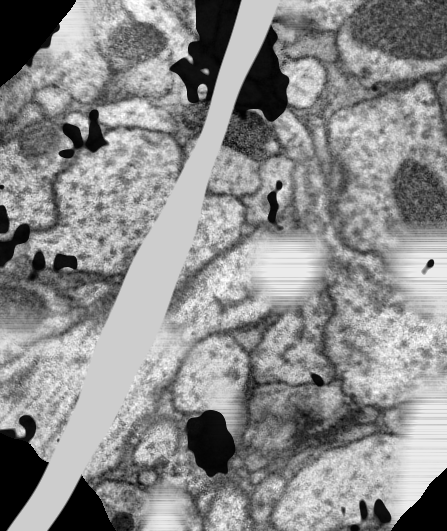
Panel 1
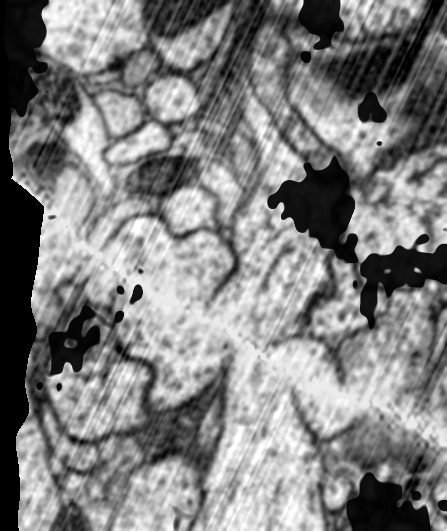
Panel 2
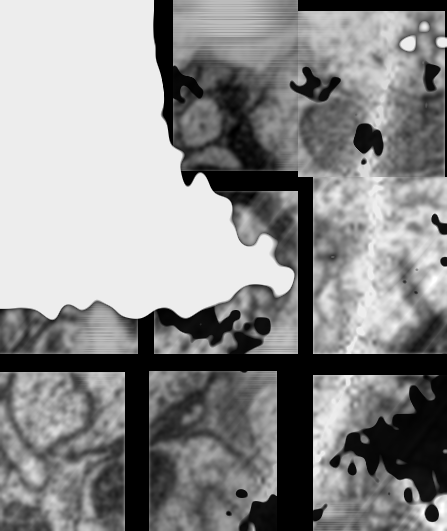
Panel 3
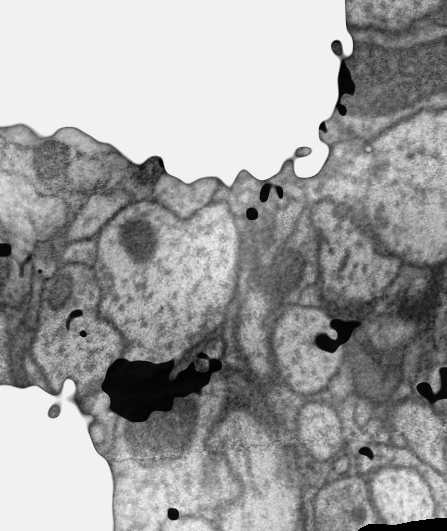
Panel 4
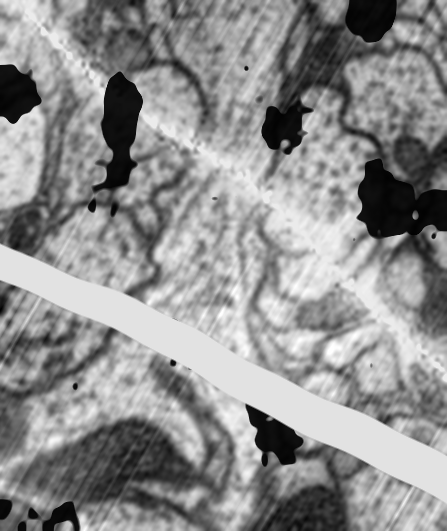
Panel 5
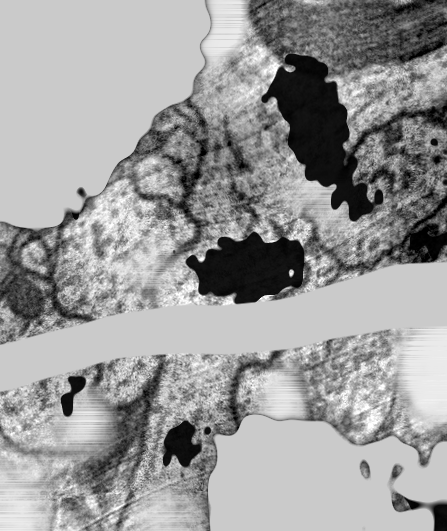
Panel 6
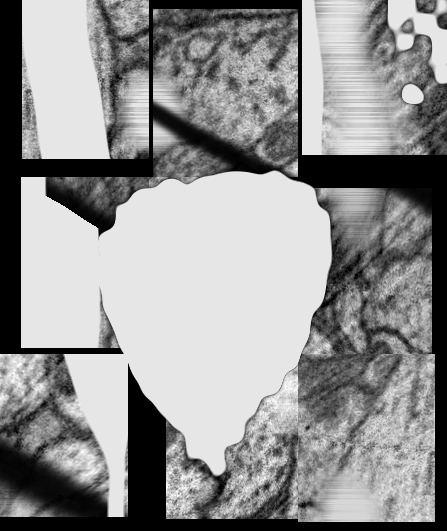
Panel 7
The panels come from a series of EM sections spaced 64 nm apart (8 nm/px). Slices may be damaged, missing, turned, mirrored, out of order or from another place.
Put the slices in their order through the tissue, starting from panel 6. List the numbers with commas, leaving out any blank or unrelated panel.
6, 5, 2, 7, 1, 4, 3

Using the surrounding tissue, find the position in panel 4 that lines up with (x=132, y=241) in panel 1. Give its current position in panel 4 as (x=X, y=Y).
(x=200, y=297)

